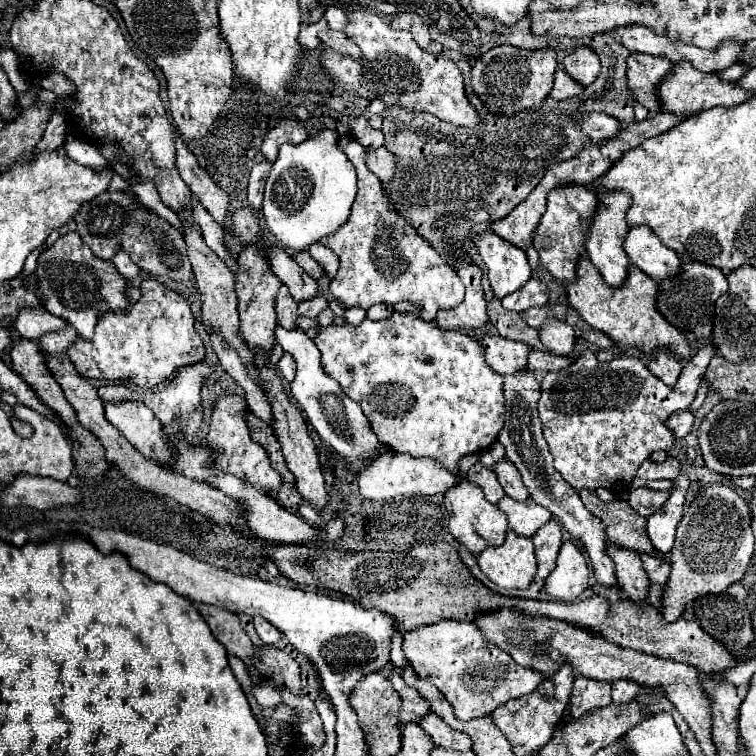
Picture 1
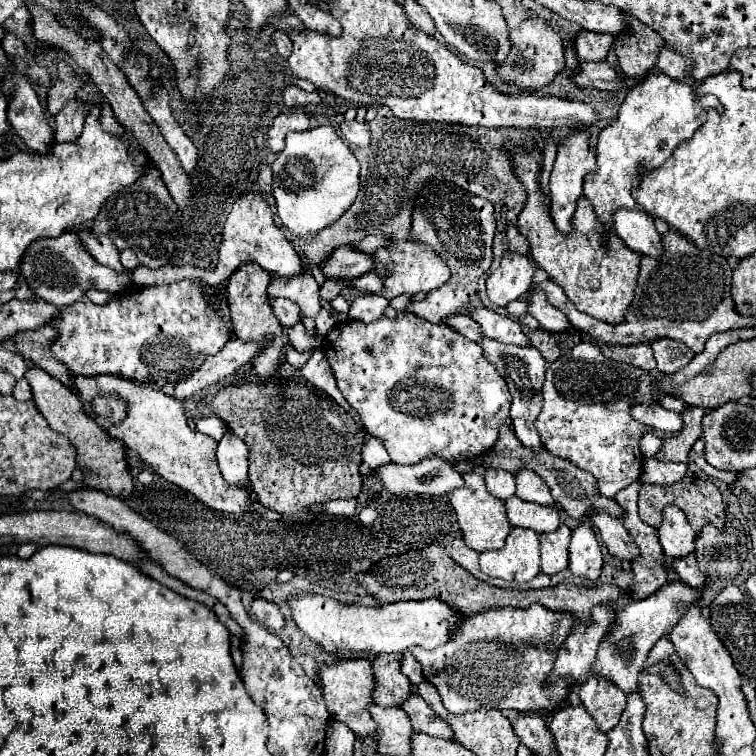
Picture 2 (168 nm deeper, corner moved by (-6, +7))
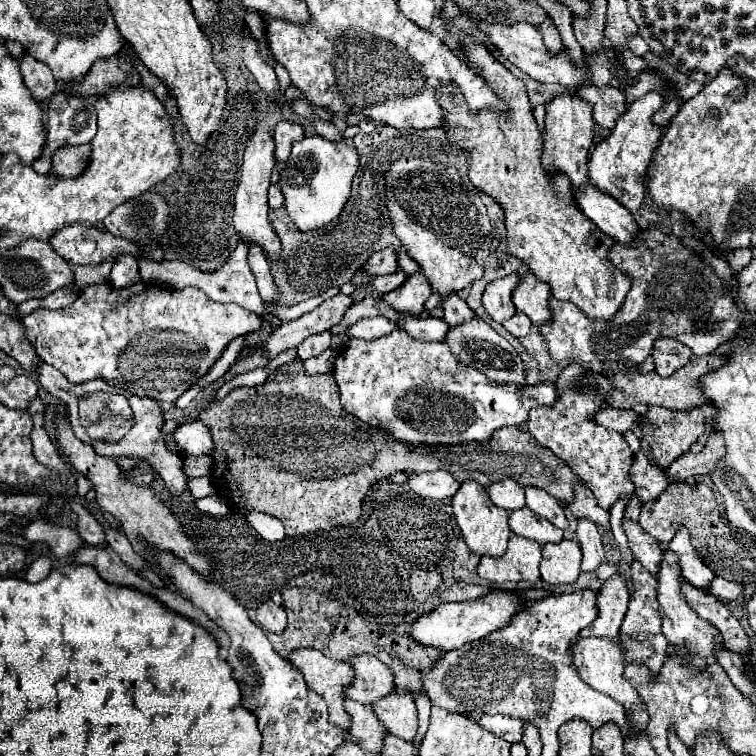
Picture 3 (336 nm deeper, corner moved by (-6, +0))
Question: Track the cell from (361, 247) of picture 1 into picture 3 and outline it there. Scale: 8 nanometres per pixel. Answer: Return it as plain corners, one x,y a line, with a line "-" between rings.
414,273
398,289
386,293
384,301
398,311
410,311
418,315
424,309
424,301
430,297
430,293
432,289
428,281
424,281
424,275

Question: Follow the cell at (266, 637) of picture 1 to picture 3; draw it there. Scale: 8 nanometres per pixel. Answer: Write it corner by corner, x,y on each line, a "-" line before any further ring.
268,599
256,609
256,621
270,633
282,633
286,629
286,611

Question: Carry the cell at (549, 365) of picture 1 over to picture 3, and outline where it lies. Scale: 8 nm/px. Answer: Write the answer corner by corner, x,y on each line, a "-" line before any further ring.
458,295
448,297
448,301
444,301
442,309
444,309
444,321
448,321
448,325
452,325
452,327
468,323
476,317
474,311
466,305
466,301
462,301

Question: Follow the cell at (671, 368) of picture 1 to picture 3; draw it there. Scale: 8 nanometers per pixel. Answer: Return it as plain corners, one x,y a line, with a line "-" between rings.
656,339
652,357
654,357
656,373
660,377
668,377
676,369
680,369
682,365
686,365
690,361
692,351
674,339

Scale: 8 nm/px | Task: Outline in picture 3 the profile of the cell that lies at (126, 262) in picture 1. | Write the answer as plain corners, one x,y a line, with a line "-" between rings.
120,255
112,267
110,273
110,283
114,287
128,287
140,281
140,273
138,273
138,261
132,255

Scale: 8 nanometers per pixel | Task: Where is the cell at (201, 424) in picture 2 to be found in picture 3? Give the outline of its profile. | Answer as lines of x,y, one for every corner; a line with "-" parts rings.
202,421
182,423
174,431
174,439
176,439
178,449
184,455
210,455
210,451
212,451
210,429
204,427

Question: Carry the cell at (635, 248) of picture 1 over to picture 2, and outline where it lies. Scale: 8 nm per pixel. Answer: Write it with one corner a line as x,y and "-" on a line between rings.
618,208
612,214
614,230
628,248
656,258
662,252
660,234
656,232
654,220
646,212
638,212
638,210
640,208
634,208
634,210

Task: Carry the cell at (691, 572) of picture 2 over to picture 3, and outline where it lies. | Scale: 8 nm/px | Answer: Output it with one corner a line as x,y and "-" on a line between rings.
714,577
708,585
708,593
712,593
716,599
720,601
732,601
740,595
742,591
742,585
740,583
734,583
734,581
728,581
724,577

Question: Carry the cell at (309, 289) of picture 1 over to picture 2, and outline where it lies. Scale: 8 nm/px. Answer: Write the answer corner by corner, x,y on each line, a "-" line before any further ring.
246,192
236,198
236,202
228,214
226,226
224,226
218,266
216,266
216,270
208,270
208,272
200,270
198,278
202,278
210,286
218,286
218,282
232,276
232,272
242,262
256,262
264,270
268,270
272,276
280,276
280,278
292,278
292,276
302,274
300,256
292,248
292,244
284,238
282,230
274,224
270,204
264,200
264,196
260,192

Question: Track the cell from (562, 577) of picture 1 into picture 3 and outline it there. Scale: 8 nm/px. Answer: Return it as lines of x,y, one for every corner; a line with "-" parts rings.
578,521
578,529
576,529
576,537
582,549
582,571
584,573
592,573
602,565
602,533
600,529
592,523
592,521

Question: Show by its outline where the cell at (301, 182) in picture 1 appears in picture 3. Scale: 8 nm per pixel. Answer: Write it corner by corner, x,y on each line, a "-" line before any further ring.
318,135
294,141
290,159
280,169
278,185
284,195
284,209
296,229
306,233
334,221
350,197
350,185
356,169
358,151
348,141
328,141

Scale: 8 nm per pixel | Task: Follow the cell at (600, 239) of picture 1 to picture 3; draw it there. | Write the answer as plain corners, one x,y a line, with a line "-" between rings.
654,91
646,93
642,99
636,99
634,103
630,103
626,113
622,113
622,117
618,117
612,133
594,149
594,153
588,161
590,183
596,185
600,191
616,197
616,201
620,201
630,213
636,213
644,199
642,177
648,167
648,161
652,159
652,153
658,147
662,131
664,131
664,127
660,127
652,121
652,115
658,109
662,109
662,105
664,105
664,97

